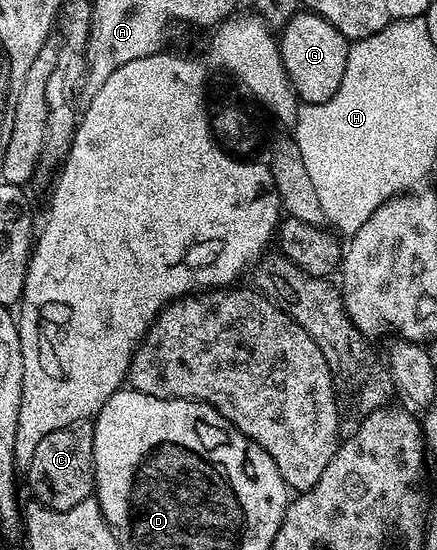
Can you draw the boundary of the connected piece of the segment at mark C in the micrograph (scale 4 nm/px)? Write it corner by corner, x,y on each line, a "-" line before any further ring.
78,420
76,424
53,430
37,442
33,458
25,465
27,484
36,501
58,512
73,510
77,502
92,499
95,491
95,463
93,462
93,434
95,426
91,420

